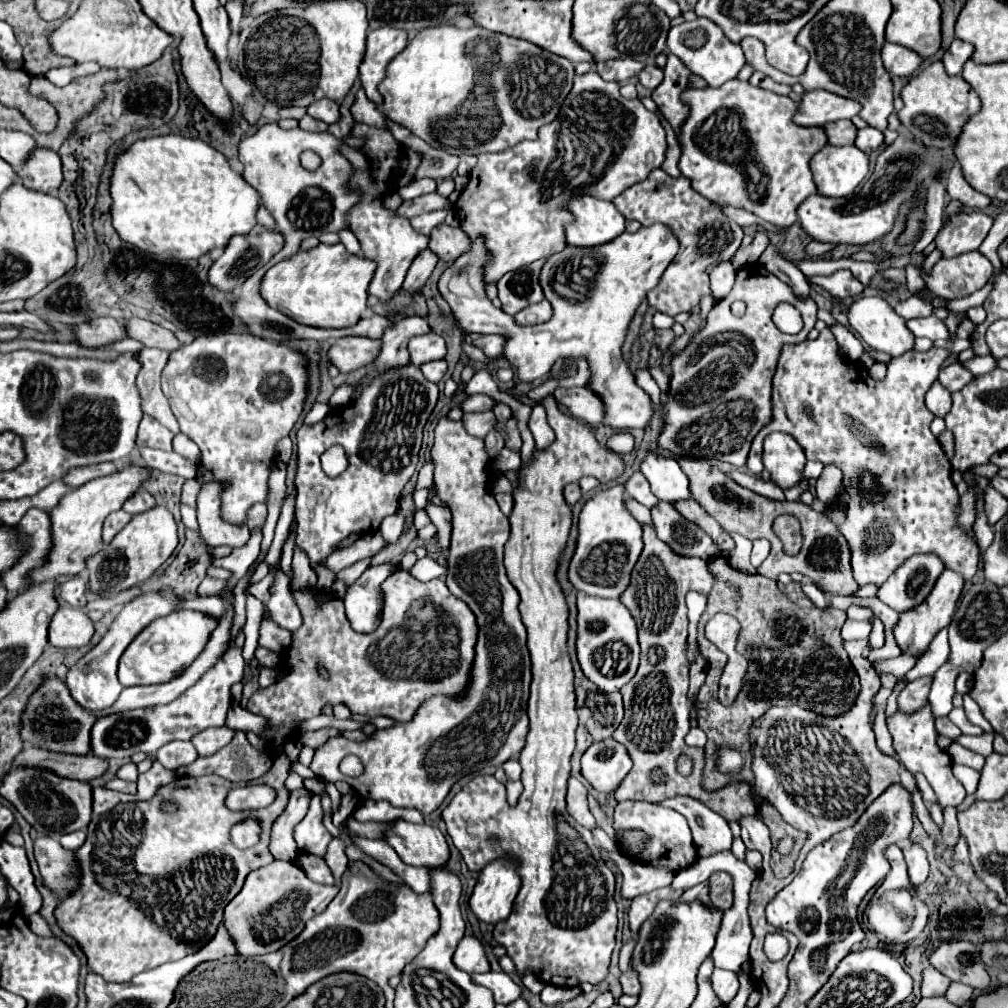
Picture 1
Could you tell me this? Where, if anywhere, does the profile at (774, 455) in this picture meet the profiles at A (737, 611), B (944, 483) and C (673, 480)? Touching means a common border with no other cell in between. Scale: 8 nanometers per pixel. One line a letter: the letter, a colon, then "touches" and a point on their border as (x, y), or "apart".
A: apart
B: touches (785, 433)
C: apart

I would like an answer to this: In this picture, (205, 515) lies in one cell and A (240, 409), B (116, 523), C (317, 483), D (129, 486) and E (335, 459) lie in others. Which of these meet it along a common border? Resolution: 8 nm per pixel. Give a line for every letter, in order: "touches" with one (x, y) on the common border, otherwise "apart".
A: touches (220, 505)
B: apart
C: apart
D: apart
E: apart

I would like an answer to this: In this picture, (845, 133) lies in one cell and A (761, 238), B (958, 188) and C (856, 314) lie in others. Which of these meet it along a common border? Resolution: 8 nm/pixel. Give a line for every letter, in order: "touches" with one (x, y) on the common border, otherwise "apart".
A: apart
B: apart
C: apart

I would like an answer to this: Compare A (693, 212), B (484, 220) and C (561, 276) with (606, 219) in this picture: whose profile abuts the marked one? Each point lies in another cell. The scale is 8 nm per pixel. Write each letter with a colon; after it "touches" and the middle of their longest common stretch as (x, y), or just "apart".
A: touches (619, 211)
B: touches (570, 213)
C: touches (596, 245)

